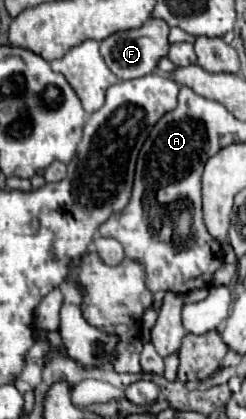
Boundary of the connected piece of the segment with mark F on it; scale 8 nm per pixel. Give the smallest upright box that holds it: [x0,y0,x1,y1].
[101,18,169,80]

